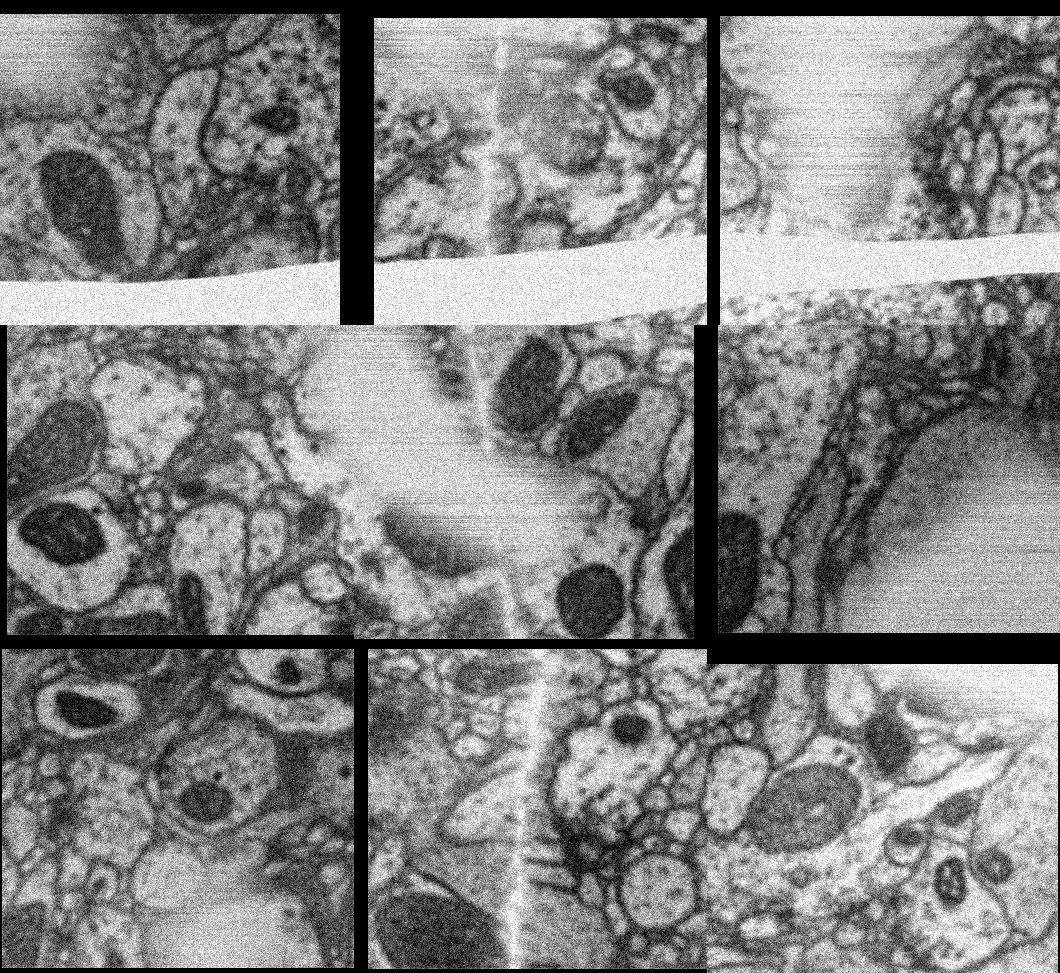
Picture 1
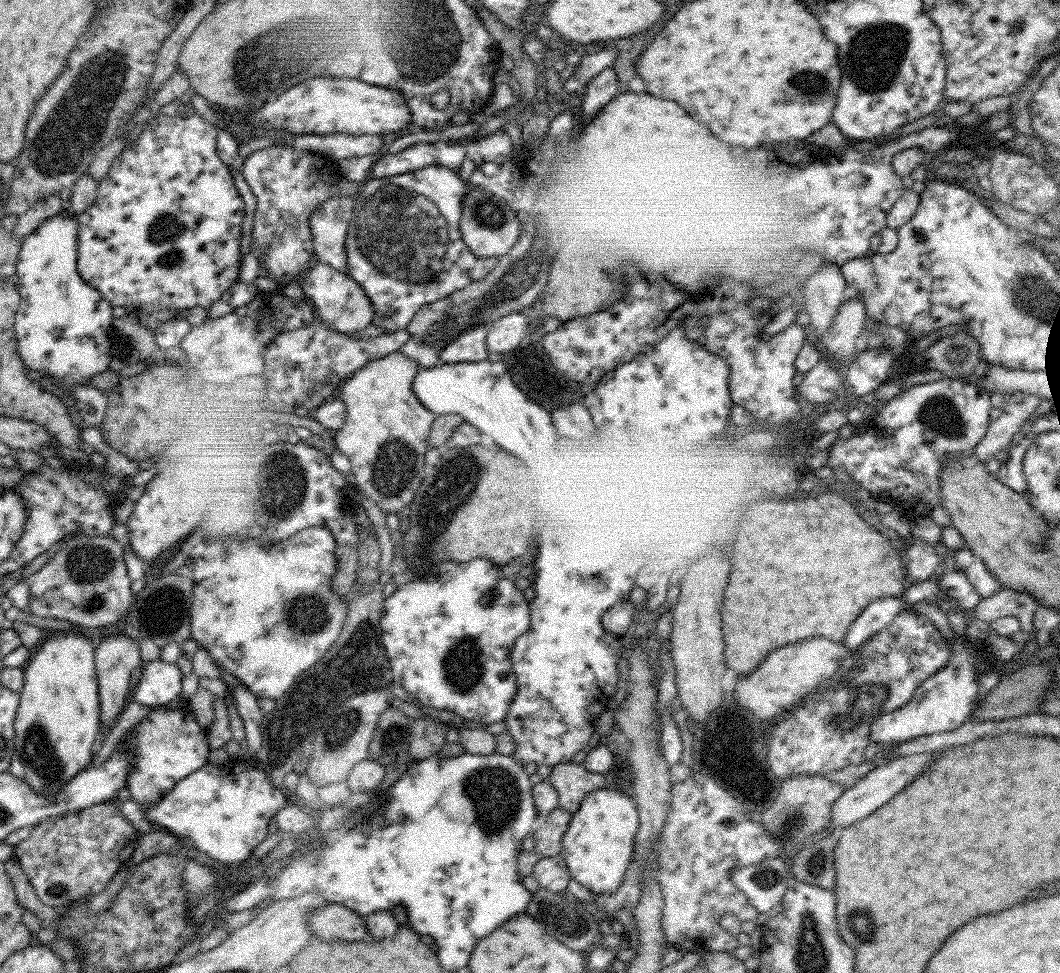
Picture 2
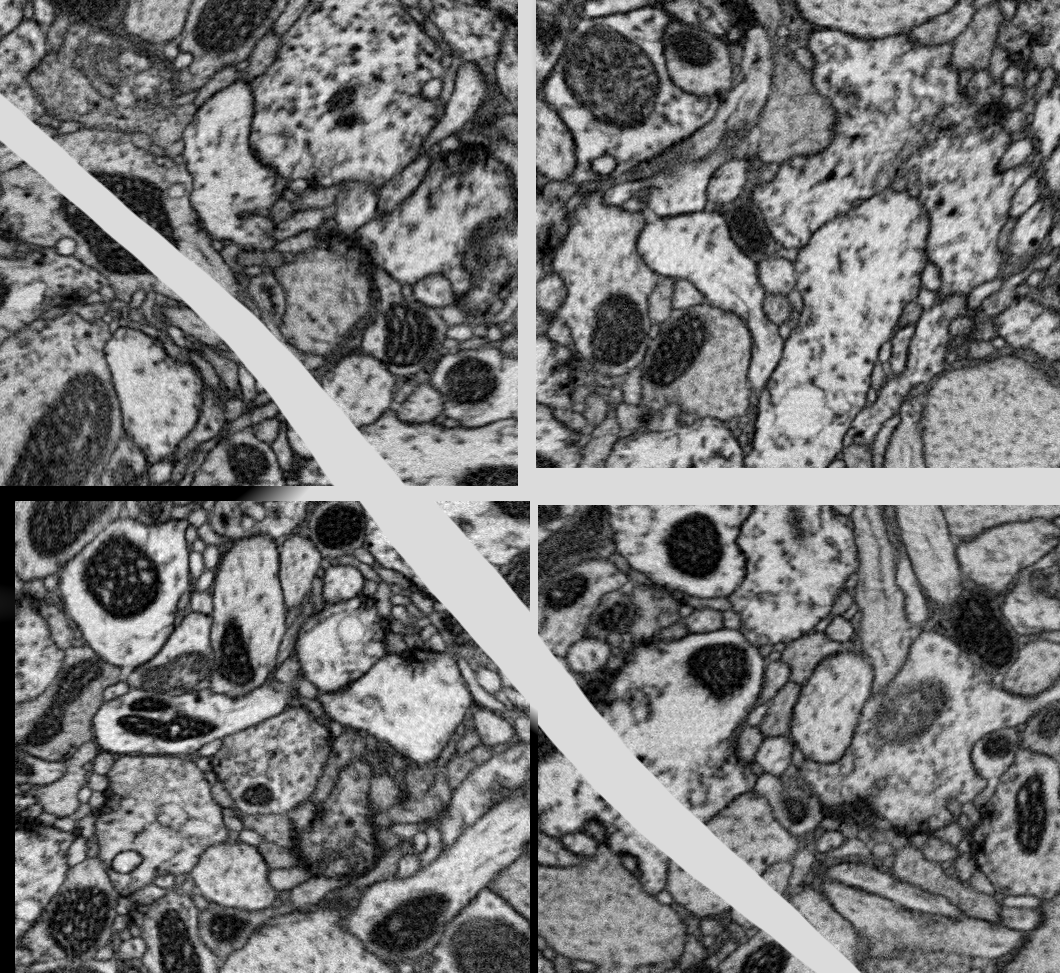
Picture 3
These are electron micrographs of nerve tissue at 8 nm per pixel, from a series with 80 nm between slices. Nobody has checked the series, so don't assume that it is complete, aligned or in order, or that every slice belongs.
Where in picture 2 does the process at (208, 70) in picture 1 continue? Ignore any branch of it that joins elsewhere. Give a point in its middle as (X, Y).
(63, 326)

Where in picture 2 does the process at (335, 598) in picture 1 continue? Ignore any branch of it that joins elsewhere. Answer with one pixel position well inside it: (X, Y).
(161, 683)

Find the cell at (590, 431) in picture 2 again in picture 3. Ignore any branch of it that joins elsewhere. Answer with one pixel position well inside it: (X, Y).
(780, 276)

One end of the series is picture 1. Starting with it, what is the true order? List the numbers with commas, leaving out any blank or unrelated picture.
1, 3, 2

